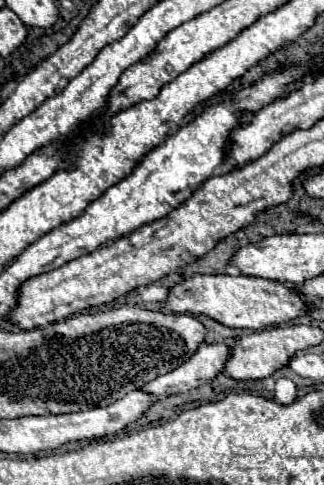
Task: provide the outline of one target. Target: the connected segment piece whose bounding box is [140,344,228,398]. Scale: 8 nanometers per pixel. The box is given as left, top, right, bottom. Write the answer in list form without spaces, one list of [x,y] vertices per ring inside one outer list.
[[[202,344],[190,356],[190,360],[186,360],[182,366],[174,368],[168,374],[158,376],[156,380],[142,386],[140,390],[146,394],[152,394],[154,398],[194,390],[202,384],[208,384],[216,374],[220,374],[226,358],[228,358],[228,346],[226,344],[214,344],[214,346]]]

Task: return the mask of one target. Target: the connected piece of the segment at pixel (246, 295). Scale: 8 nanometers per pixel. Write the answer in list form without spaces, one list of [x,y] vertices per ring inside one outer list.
[[[192,276],[180,284],[174,284],[164,300],[166,310],[176,314],[204,314],[228,328],[250,328],[262,330],[266,326],[276,326],[294,320],[306,312],[306,302],[302,296],[280,282],[270,282],[264,278],[250,276]]]

